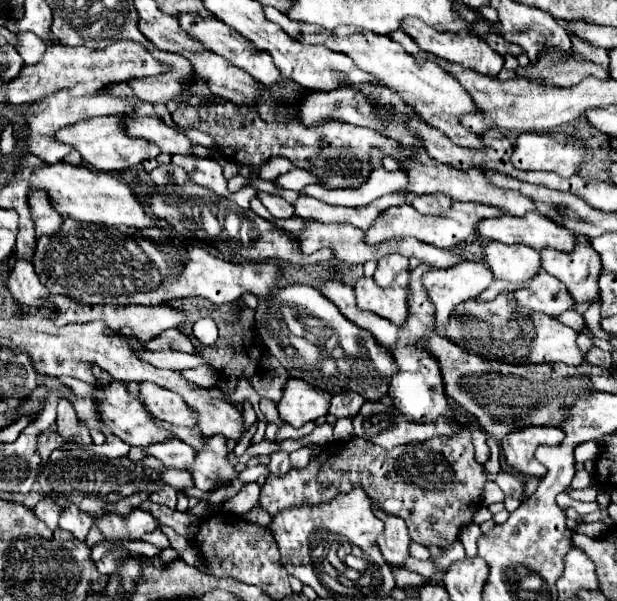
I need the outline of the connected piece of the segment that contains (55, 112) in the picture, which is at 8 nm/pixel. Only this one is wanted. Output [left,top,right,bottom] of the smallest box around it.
[28,89,132,163]

